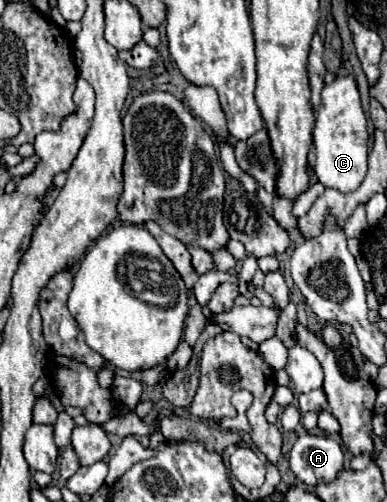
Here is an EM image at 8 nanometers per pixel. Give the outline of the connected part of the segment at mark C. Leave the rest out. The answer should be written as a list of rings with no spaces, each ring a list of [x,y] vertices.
[[[353,76],[335,78],[333,84],[323,88],[323,100],[321,106],[317,108],[317,124],[313,130],[313,144],[315,144],[313,170],[317,180],[323,182],[327,188],[335,188],[339,192],[357,190],[367,172],[367,152],[369,152],[367,140],[369,134],[355,78]]]

